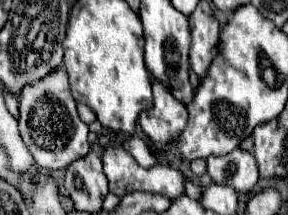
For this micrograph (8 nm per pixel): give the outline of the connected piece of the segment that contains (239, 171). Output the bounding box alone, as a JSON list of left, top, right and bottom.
[206,149,258,197]

